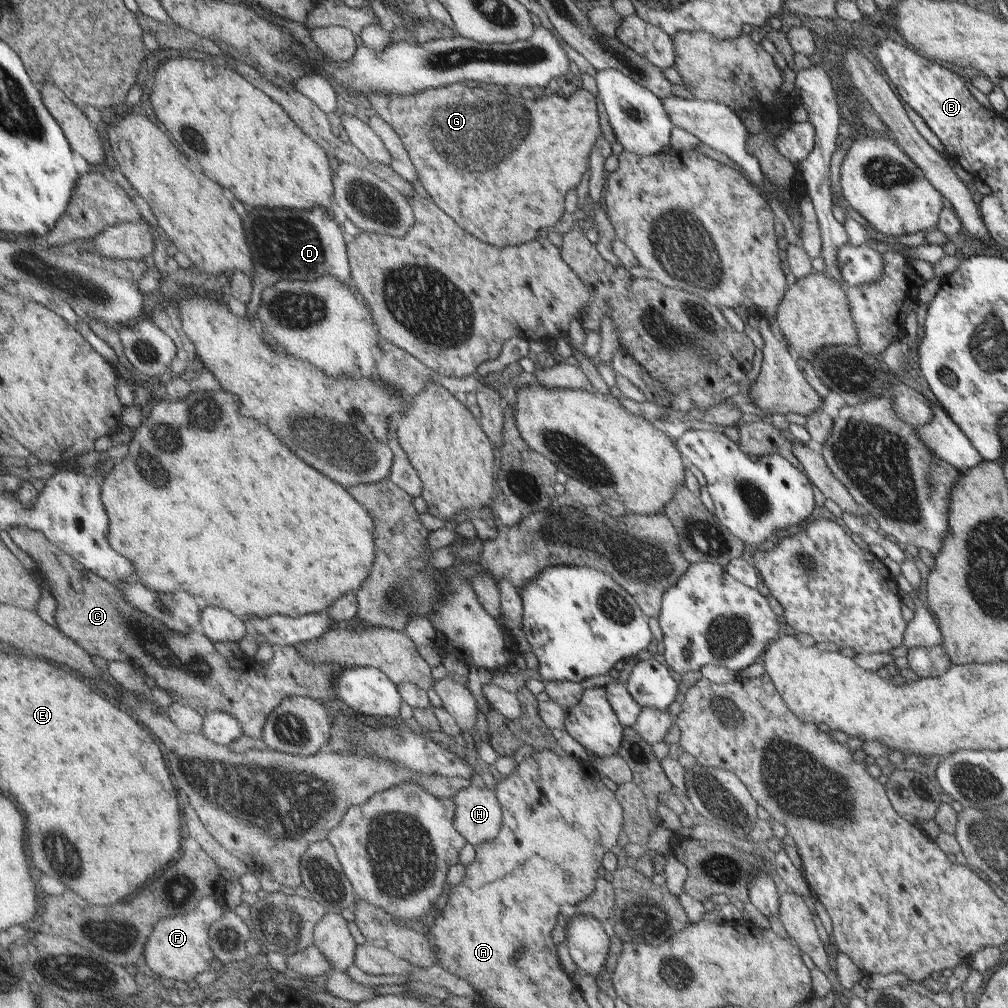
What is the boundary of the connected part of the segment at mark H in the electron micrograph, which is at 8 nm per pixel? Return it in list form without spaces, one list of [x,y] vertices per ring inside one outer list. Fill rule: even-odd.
[[[471,785],[453,798],[453,828],[473,847],[498,835],[502,826],[501,805],[493,791]]]

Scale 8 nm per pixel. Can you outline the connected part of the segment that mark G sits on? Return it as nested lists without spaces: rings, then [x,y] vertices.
[[[451,84],[445,87],[437,87],[426,90],[422,93],[403,96],[387,96],[387,94],[367,94],[367,100],[371,104],[375,115],[397,132],[397,136],[407,151],[409,160],[416,172],[416,179],[427,192],[428,197],[444,213],[447,213],[451,220],[455,221],[466,233],[470,233],[477,240],[483,241],[488,245],[501,248],[512,247],[529,243],[543,236],[543,228],[547,230],[555,229],[555,223],[561,218],[564,211],[564,198],[569,190],[573,190],[579,184],[583,172],[588,170],[588,156],[597,137],[601,134],[599,129],[599,118],[597,117],[597,108],[595,107],[595,96],[591,95],[585,89],[580,88],[568,99],[558,97],[557,95],[539,96],[533,100],[525,100],[523,96],[504,95],[496,88],[471,88],[471,84]]]

